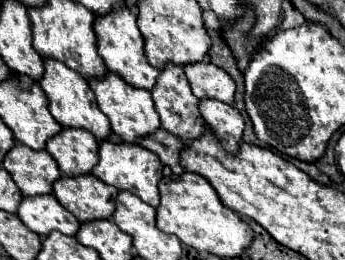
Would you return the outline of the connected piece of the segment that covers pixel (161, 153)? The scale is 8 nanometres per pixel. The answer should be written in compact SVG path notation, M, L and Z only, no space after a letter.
M161 128L161 130L157 130L155 134L151 134L151 138L143 138L139 144L141 144L143 148L155 152L155 154L159 156L161 164L169 166L175 176L179 176L179 174L185 172L185 170L181 168L179 154L181 154L181 150L187 146L187 142L179 140L177 136L173 136L173 134L169 134L167 130Z

